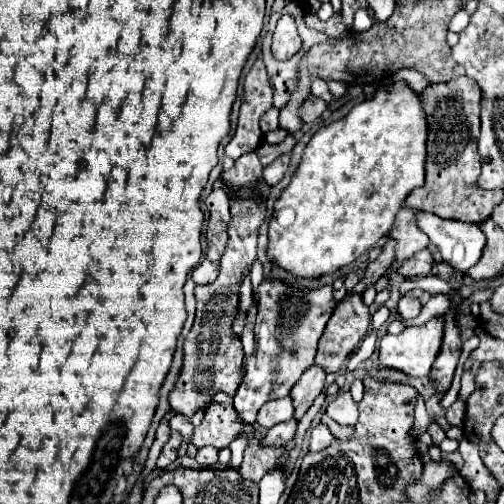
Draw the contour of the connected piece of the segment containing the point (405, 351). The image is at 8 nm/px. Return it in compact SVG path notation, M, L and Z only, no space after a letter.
M433 316L419 328L405 328L401 334L385 334L381 338L379 364L403 370L409 376L429 374L445 334L445 320Z

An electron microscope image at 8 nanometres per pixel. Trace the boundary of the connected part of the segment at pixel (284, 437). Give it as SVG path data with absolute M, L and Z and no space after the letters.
M291 418L289 422L281 422L275 428L271 428L265 438L263 438L263 446L281 446L287 444L289 440L293 440L295 430L297 430L297 418Z

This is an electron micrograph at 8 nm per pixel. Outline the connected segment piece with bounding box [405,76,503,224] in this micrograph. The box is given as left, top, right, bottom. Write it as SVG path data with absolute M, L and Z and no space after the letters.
M461 76L451 82L431 84L423 94L421 102L429 122L427 138L427 174L425 186L415 188L407 196L407 206L423 212L437 214L441 218L463 220L463 222L485 222L493 208L503 202L503 190L483 190L477 186L481 174L481 158L475 140L479 136L479 112L481 112L481 88L471 78Z

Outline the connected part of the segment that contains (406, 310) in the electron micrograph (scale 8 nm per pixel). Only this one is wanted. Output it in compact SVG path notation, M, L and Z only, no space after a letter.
M403 296L403 298L399 300L399 314L401 314L405 320L411 320L411 318L419 316L419 312L421 312L421 304L419 304L417 298L413 298L413 296Z

